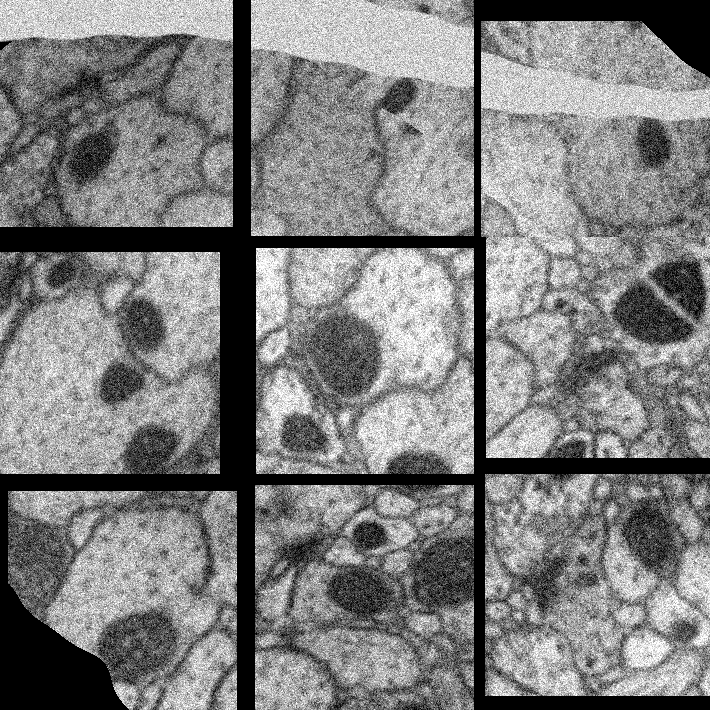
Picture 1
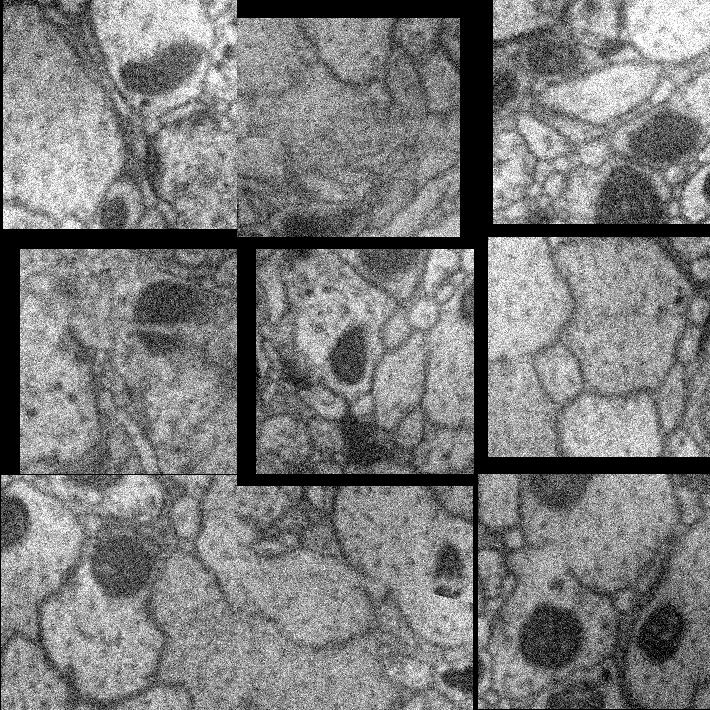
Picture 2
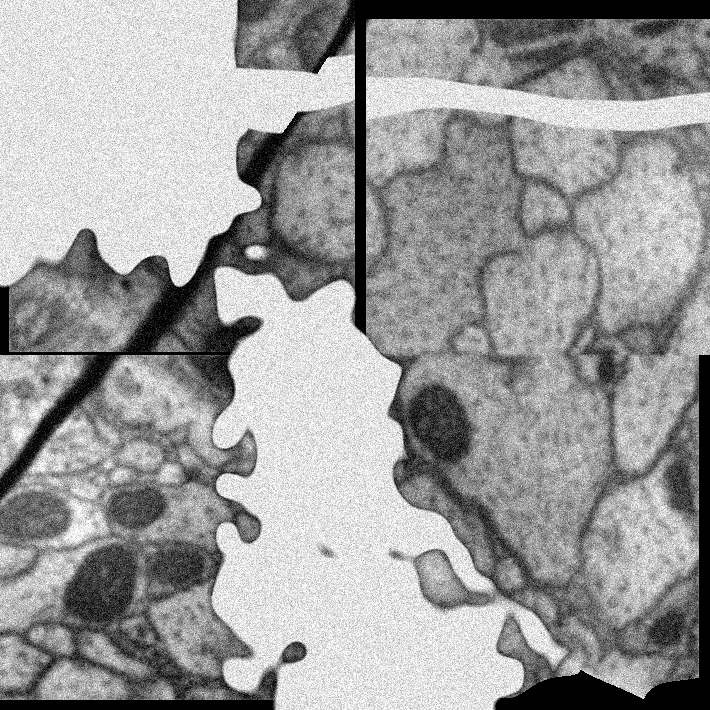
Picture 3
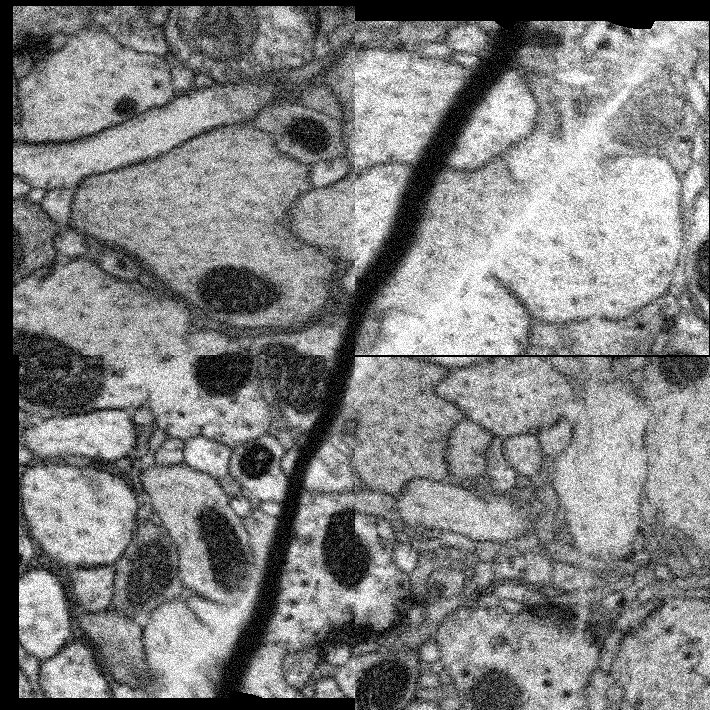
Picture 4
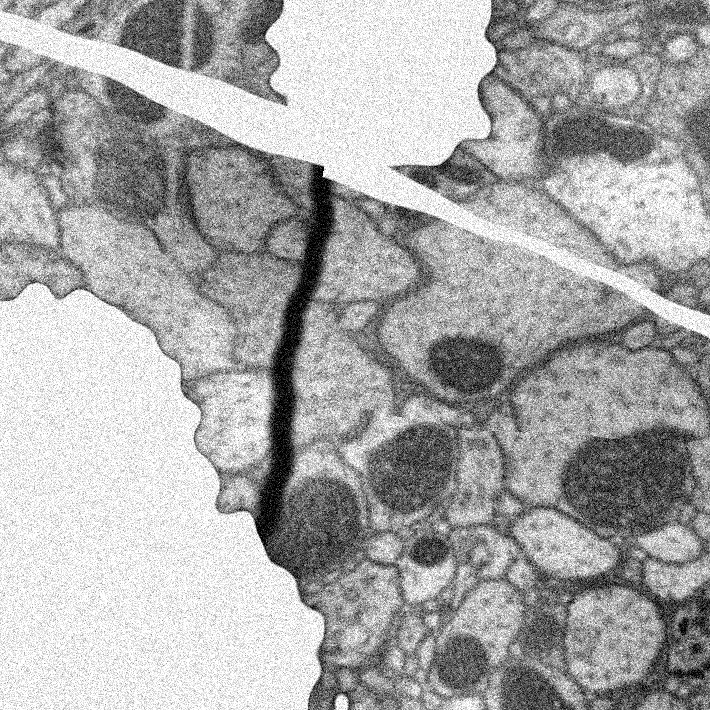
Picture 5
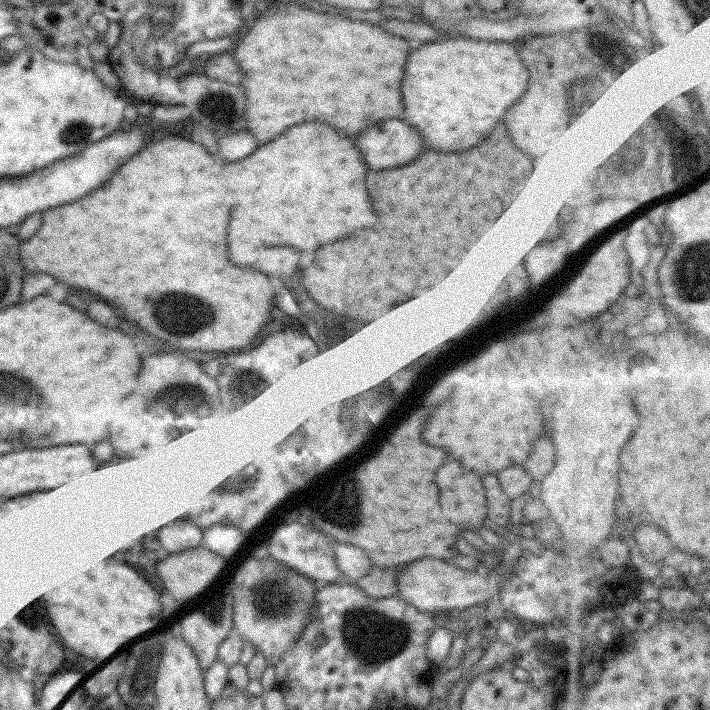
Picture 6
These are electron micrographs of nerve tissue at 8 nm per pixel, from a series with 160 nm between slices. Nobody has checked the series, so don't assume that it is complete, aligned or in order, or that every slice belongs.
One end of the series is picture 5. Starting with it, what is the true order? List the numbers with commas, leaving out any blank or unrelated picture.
5, 3, 4, 6, 2, 1

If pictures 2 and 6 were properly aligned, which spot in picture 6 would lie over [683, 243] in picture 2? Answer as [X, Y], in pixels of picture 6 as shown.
[226, 14]

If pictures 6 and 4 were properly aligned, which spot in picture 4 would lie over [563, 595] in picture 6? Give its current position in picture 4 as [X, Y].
[574, 566]

